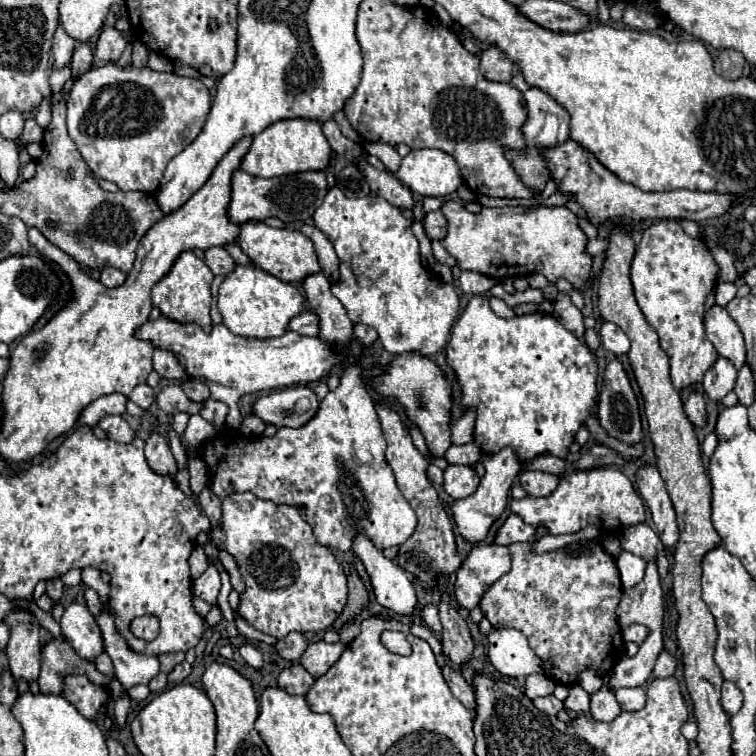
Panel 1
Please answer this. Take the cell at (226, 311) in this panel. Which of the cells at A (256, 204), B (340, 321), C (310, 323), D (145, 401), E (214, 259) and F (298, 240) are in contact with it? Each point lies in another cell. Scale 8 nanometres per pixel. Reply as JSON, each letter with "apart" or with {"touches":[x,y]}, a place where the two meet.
{"A":"apart","B":{"touches":[303,294]},"C":{"touches":[294,316]},"D":"apart","E":{"touches":[232,271]},"F":{"touches":[274,275]}}

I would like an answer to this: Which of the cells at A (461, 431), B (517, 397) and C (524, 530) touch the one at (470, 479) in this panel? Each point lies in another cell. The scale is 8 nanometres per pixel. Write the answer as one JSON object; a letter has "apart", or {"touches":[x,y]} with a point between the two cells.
{"A":"apart","B":"apart","C":"apart"}

